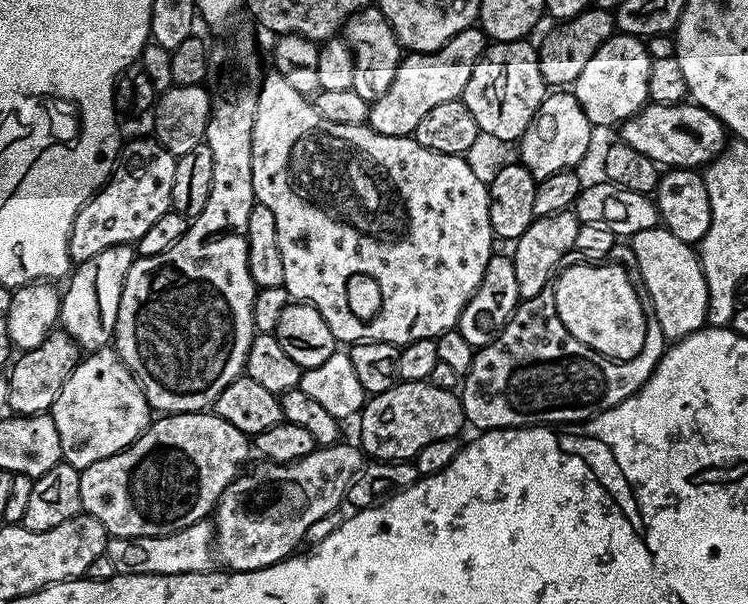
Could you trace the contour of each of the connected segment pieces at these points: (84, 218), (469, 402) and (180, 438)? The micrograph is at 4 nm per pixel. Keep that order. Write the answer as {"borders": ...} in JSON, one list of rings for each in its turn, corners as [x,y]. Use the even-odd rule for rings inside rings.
{"borders":[[[[155,138],[149,140],[127,141],[122,152],[122,159],[113,168],[111,176],[105,184],[101,184],[100,189],[95,192],[78,210],[74,218],[74,226],[70,230],[70,242],[68,243],[68,253],[76,264],[86,262],[86,258],[94,258],[102,254],[102,250],[110,250],[110,246],[119,244],[135,245],[136,241],[162,218],[172,207],[172,191],[174,190],[174,170],[176,169],[177,157],[166,150],[160,141]]],[[[548,285],[534,298],[523,300],[517,305],[515,314],[508,319],[508,326],[485,348],[476,349],[476,357],[470,370],[462,377],[458,395],[464,407],[464,419],[476,430],[490,428],[526,428],[530,424],[578,424],[592,419],[600,412],[618,406],[630,398],[654,374],[658,355],[667,351],[668,341],[662,334],[662,326],[654,314],[654,302],[647,298],[641,302],[646,322],[646,338],[642,350],[628,361],[612,360],[584,345],[568,332],[557,314],[554,286]]],[[[205,410],[202,412],[174,412],[161,415],[153,419],[145,428],[144,433],[138,437],[129,448],[123,448],[118,454],[110,454],[110,458],[102,458],[90,466],[86,466],[80,473],[82,482],[82,509],[87,515],[98,518],[102,526],[106,526],[109,537],[125,536],[126,538],[138,538],[139,536],[165,536],[174,534],[178,530],[186,530],[186,526],[194,526],[194,522],[207,520],[213,515],[216,503],[222,498],[222,494],[234,483],[236,477],[241,475],[244,463],[250,456],[250,438],[238,426],[230,426],[226,418],[216,415],[215,411]]]]}

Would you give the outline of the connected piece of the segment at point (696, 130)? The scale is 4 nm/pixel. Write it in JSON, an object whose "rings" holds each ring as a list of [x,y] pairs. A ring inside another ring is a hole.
{"rings":[[[691,102],[662,106],[647,103],[637,116],[632,116],[619,125],[619,139],[634,146],[634,150],[646,154],[655,164],[669,168],[703,169],[711,160],[716,159],[726,147],[726,129],[724,123],[710,110]]]}

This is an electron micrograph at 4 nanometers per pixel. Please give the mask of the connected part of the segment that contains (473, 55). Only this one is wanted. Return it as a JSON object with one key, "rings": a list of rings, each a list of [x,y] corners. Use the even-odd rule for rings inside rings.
{"rings":[[[473,26],[450,38],[450,42],[442,45],[437,52],[414,52],[405,55],[398,66],[398,74],[394,74],[394,82],[390,82],[390,90],[386,90],[382,98],[371,101],[368,127],[378,134],[412,136],[418,122],[422,122],[423,116],[429,110],[434,110],[434,106],[463,97],[466,82],[470,82],[470,73],[474,71],[485,47],[483,28]]]}

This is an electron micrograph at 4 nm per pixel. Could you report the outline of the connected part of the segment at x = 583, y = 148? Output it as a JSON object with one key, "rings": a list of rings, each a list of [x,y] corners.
{"rings":[[[552,90],[547,93],[542,106],[534,114],[528,129],[518,141],[519,163],[525,164],[539,182],[550,178],[550,174],[575,169],[584,160],[592,144],[594,126],[586,118],[582,106],[578,106],[575,95],[568,90]]]}

